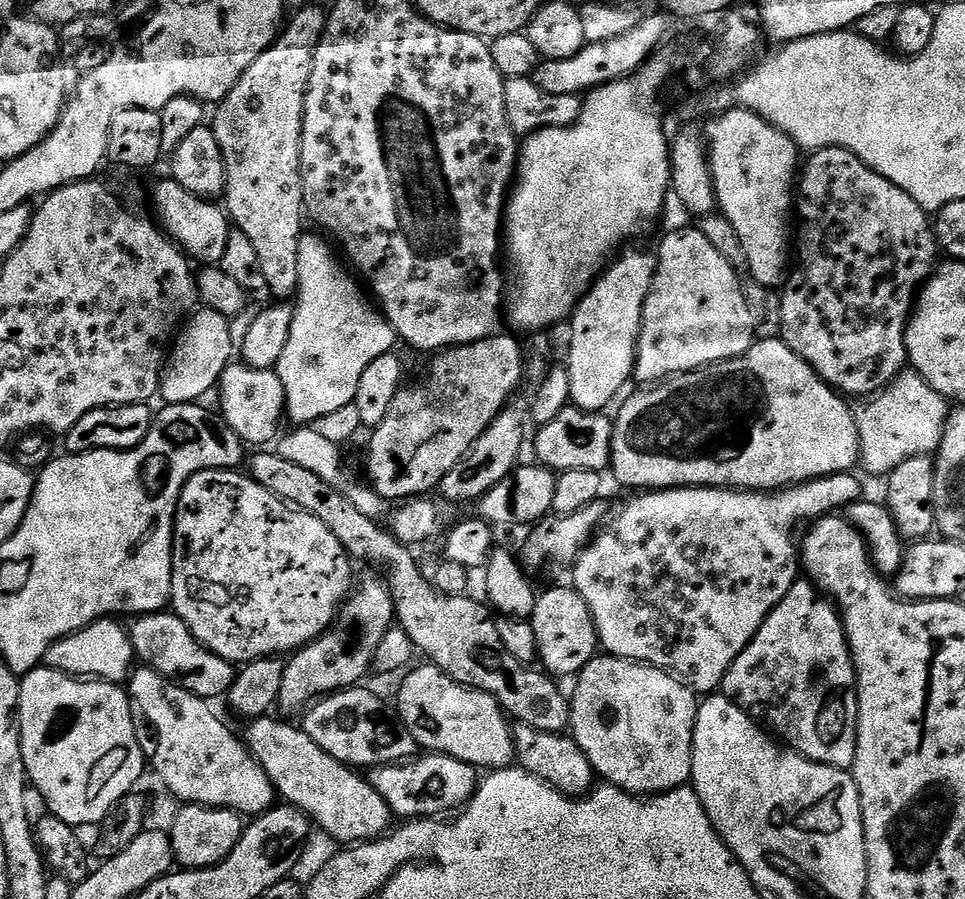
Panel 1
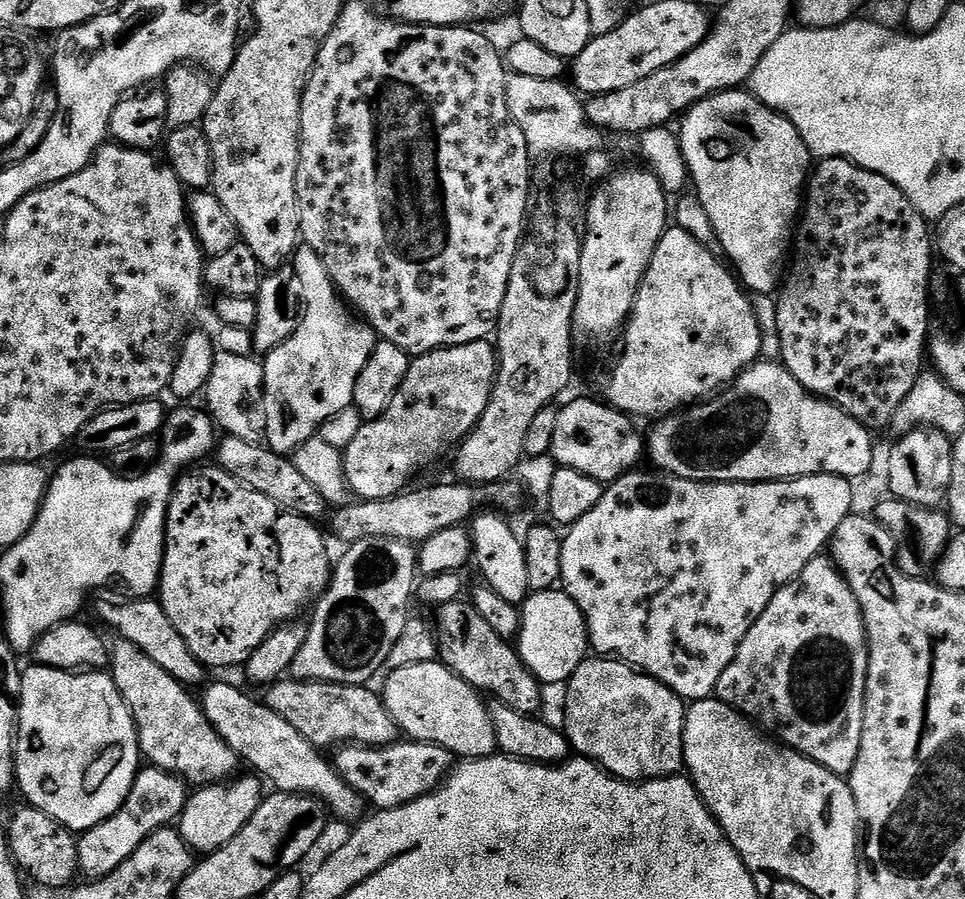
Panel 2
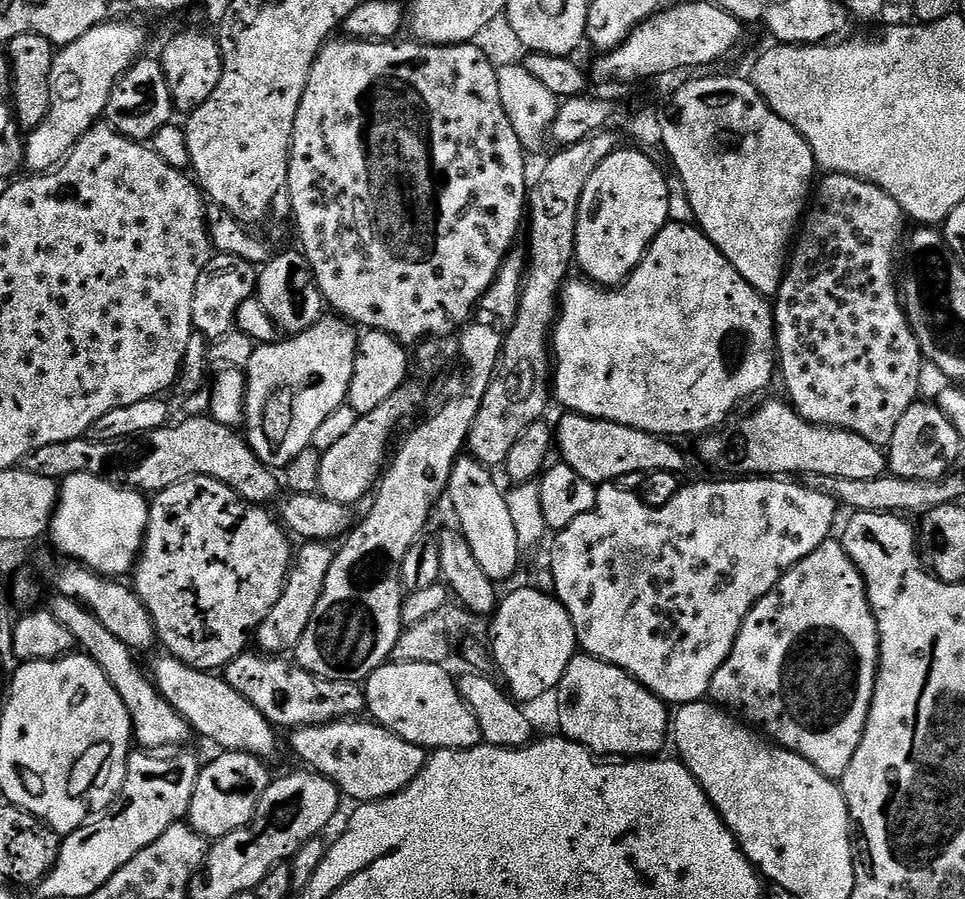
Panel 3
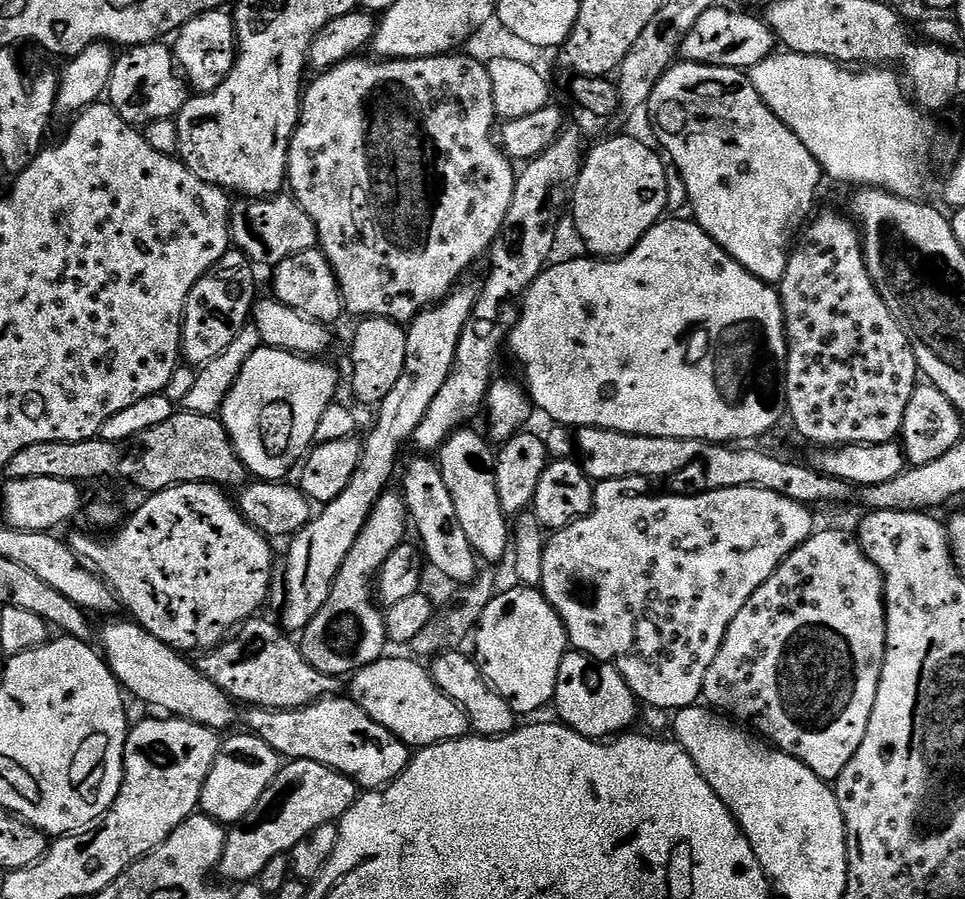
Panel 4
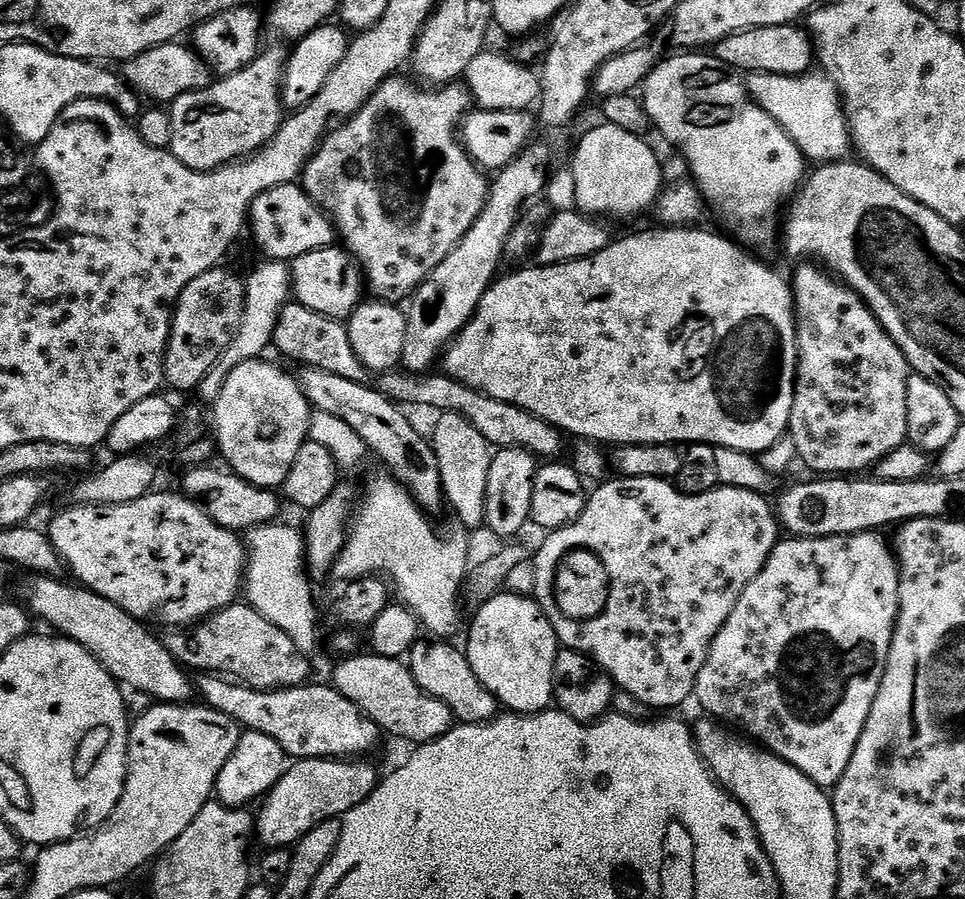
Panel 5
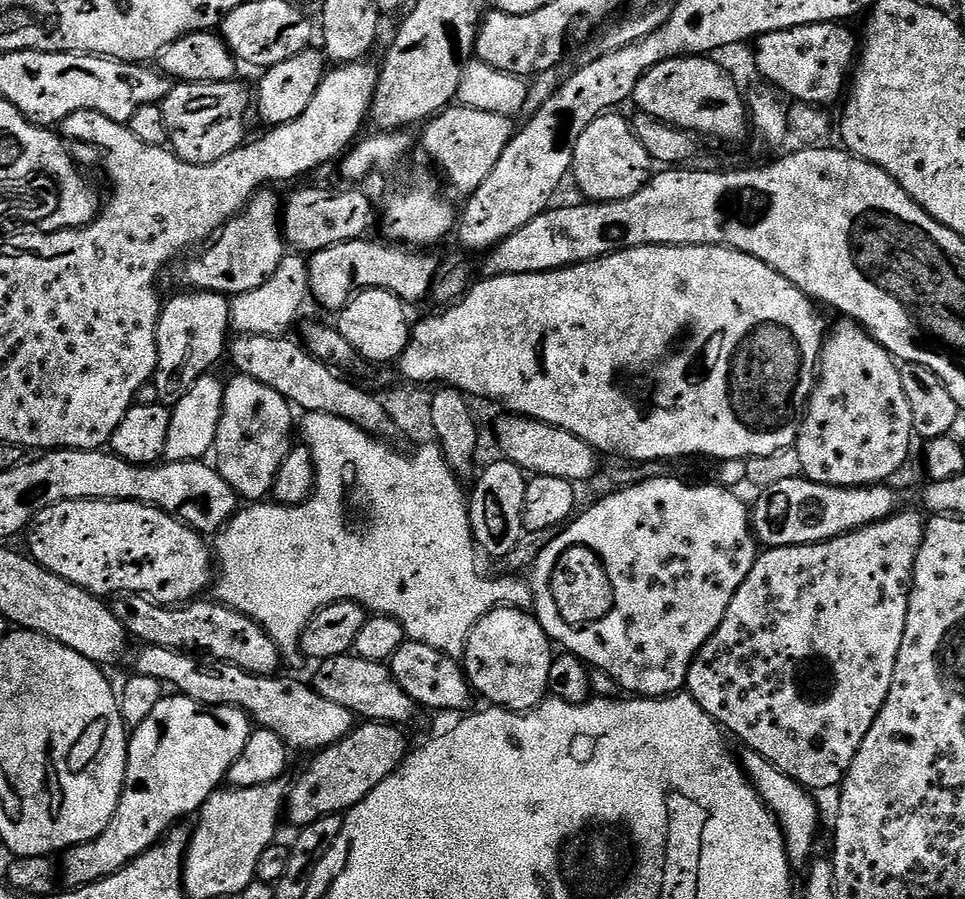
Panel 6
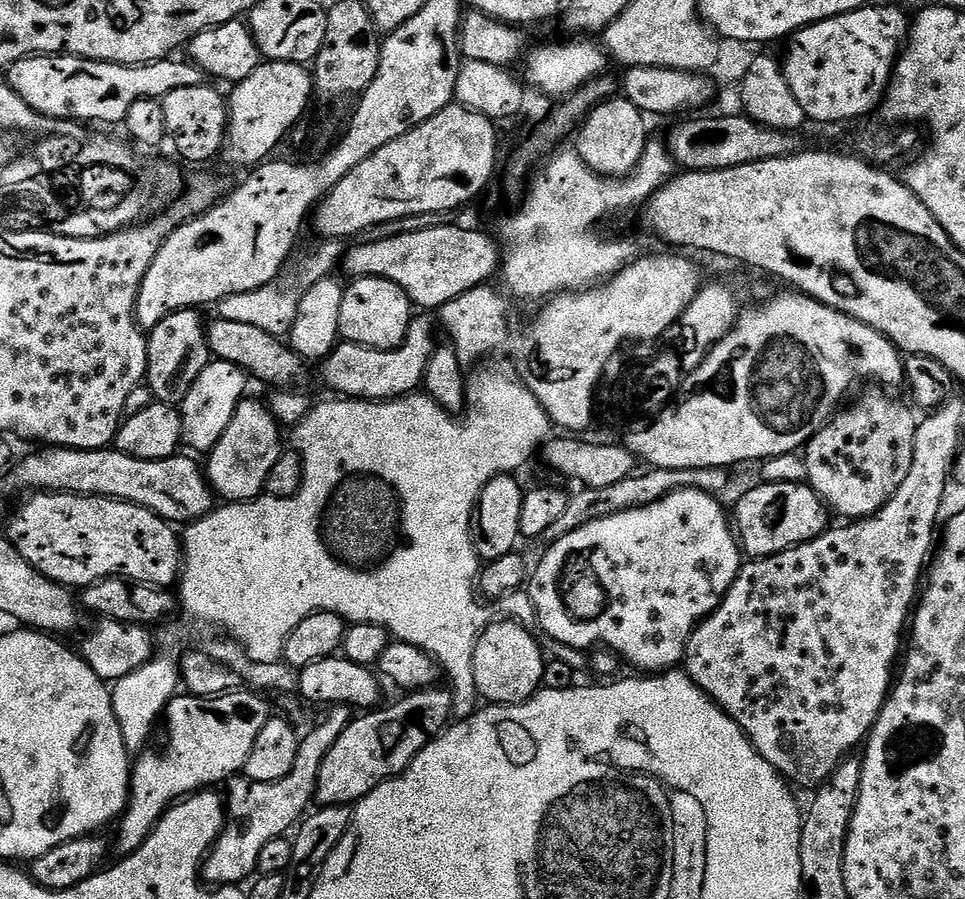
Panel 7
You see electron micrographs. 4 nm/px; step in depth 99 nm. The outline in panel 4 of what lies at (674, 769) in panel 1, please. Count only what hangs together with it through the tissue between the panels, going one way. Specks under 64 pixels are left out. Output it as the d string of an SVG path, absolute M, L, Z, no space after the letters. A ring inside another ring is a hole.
M569 650L558 666L554 709L561 721L578 734L603 741L627 733L636 720L638 701L615 664L601 664L584 652Z

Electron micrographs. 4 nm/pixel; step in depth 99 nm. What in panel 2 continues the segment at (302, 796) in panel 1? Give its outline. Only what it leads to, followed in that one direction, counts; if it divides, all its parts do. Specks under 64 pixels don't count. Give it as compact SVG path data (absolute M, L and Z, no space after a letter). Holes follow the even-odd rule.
M210 684L203 689L204 716L227 742L230 750L234 750L243 763L245 760L252 767L249 769L259 773L267 783L269 780L277 792L299 792L301 796L316 797L333 817L341 816L344 820L355 821L361 815L360 795L346 786L335 767L320 757L323 756L321 749L306 742L306 738L302 738L302 734L298 734L298 730L294 730L286 718L274 714L267 704L257 697L256 701L254 697L247 696L242 689L232 684Z

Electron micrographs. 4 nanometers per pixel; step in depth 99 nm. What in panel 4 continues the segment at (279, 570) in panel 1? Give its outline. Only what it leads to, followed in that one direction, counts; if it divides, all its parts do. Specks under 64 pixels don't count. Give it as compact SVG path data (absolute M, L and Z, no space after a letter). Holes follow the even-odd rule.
M176 484L174 487L161 492L151 493L147 497L148 501L129 520L127 517L122 526L115 529L114 535L116 537L113 540L95 540L92 536L76 536L71 537L70 540L72 549L76 551L77 556L87 561L99 575L103 576L107 584L111 586L112 591L115 592L117 601L123 607L124 604L128 607L129 613L127 612L127 615L135 623L143 626L151 636L175 648L181 654L196 651L199 653L201 650L216 648L217 645L224 643L233 629L243 624L245 620L253 619L259 613L256 611L263 606L264 599L268 596L268 587L272 584L272 548L268 545L271 544L269 537L263 536L258 529L251 528L245 522L239 507L233 501L232 504L228 501L227 494L229 495L227 491L221 490L214 484Z

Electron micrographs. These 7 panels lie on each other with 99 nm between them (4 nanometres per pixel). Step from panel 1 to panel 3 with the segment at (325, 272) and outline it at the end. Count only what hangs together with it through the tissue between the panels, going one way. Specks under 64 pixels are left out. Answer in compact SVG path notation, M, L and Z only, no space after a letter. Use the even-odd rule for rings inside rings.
M325 314L306 331L274 344L261 344L253 351L246 366L246 439L269 468L287 469L312 444L318 426L345 404L360 337L357 325L339 315Z

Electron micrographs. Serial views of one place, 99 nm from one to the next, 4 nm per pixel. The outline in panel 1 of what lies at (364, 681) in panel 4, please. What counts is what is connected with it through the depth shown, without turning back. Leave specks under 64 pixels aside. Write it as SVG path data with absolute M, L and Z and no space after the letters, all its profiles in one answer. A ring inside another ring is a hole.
M435 666L416 668L400 684L400 721L414 734L417 745L428 752L441 752L450 758L458 758L467 764L473 764L477 770L495 770L506 768L513 763L516 747L512 741L512 728L506 719L506 713L494 697L476 688L465 688L454 682L444 671Z

